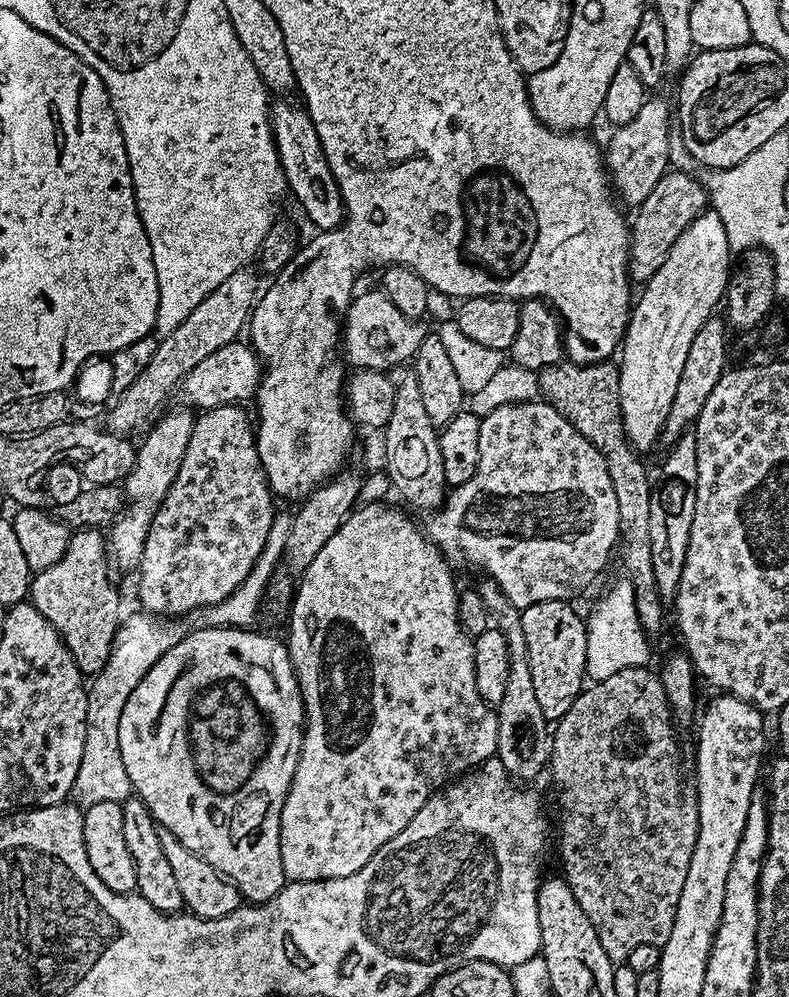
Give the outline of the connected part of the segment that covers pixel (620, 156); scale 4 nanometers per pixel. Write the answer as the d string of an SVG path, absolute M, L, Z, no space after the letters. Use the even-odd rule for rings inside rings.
M649 98L642 110L638 110L634 122L619 125L613 132L616 133L609 138L608 148L606 144L606 151L603 153L607 171L610 173L610 183L625 205L628 203L639 206L646 194L650 194L650 190L658 186L658 182L670 168L668 155L672 152L674 132L673 129L672 132L668 129L667 102Z

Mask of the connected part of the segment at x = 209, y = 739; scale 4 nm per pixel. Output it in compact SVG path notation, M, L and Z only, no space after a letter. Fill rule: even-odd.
M200 626L191 631L188 636L182 638L172 649L166 650L166 654L162 654L162 658L158 658L158 662L154 662L154 666L150 666L150 670L144 675L142 682L138 682L138 686L134 686L134 694L130 694L130 702L126 702L126 706L122 710L122 722L118 722L118 742L122 750L122 762L126 765L126 774L130 774L132 791L139 796L141 802L150 810L150 814L156 819L157 825L160 828L170 830L170 834L174 834L174 838L178 838L178 842L182 842L182 846L186 846L186 850L198 854L203 860L210 862L210 866L217 868L223 876L233 880L245 901L252 904L264 904L270 898L277 896L284 889L286 883L286 877L282 870L282 850L280 849L282 806L286 802L286 794L290 790L290 782L294 778L294 770L298 766L298 758L302 750L302 742L304 741L304 721L306 717L304 715L304 699L300 693L300 683L296 677L296 667L292 665L292 655L288 652L287 643L281 637L279 640L276 636L267 636L264 632L254 631L251 627L210 628Z

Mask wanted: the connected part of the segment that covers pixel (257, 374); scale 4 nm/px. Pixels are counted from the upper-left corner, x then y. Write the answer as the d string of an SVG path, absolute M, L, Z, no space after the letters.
M237 338L222 346L222 350L214 350L214 354L208 355L203 362L198 362L198 366L194 366L194 370L190 370L190 374L181 380L178 392L179 395L184 395L186 403L193 404L188 406L196 410L207 410L248 402L255 397L256 389L260 387L262 361L251 343L244 341L243 344L242 341L243 339Z

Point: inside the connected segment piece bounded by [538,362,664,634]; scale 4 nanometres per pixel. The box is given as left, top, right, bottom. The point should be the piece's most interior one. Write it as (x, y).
(588, 396)

